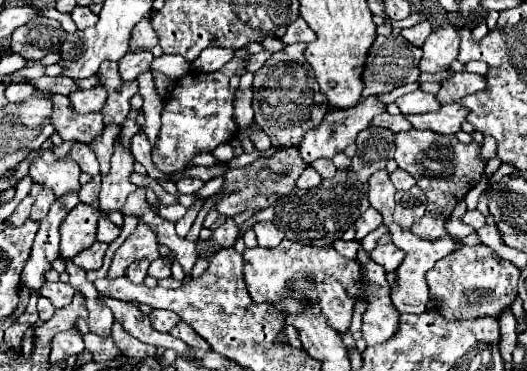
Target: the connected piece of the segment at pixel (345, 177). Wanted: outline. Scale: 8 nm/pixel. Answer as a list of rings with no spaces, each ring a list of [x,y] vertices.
[[[369,127],[357,135],[357,153],[353,155],[353,165],[347,171],[337,171],[337,175],[331,181],[321,181],[315,189],[299,189],[295,187],[287,197],[279,197],[275,205],[255,213],[239,231],[245,233],[249,227],[253,227],[259,221],[271,221],[275,223],[287,239],[303,241],[305,245],[331,245],[333,241],[341,239],[341,235],[355,225],[355,221],[369,209],[367,201],[367,179],[379,171],[385,169],[387,161],[393,159],[395,153],[395,133],[381,127]]]

